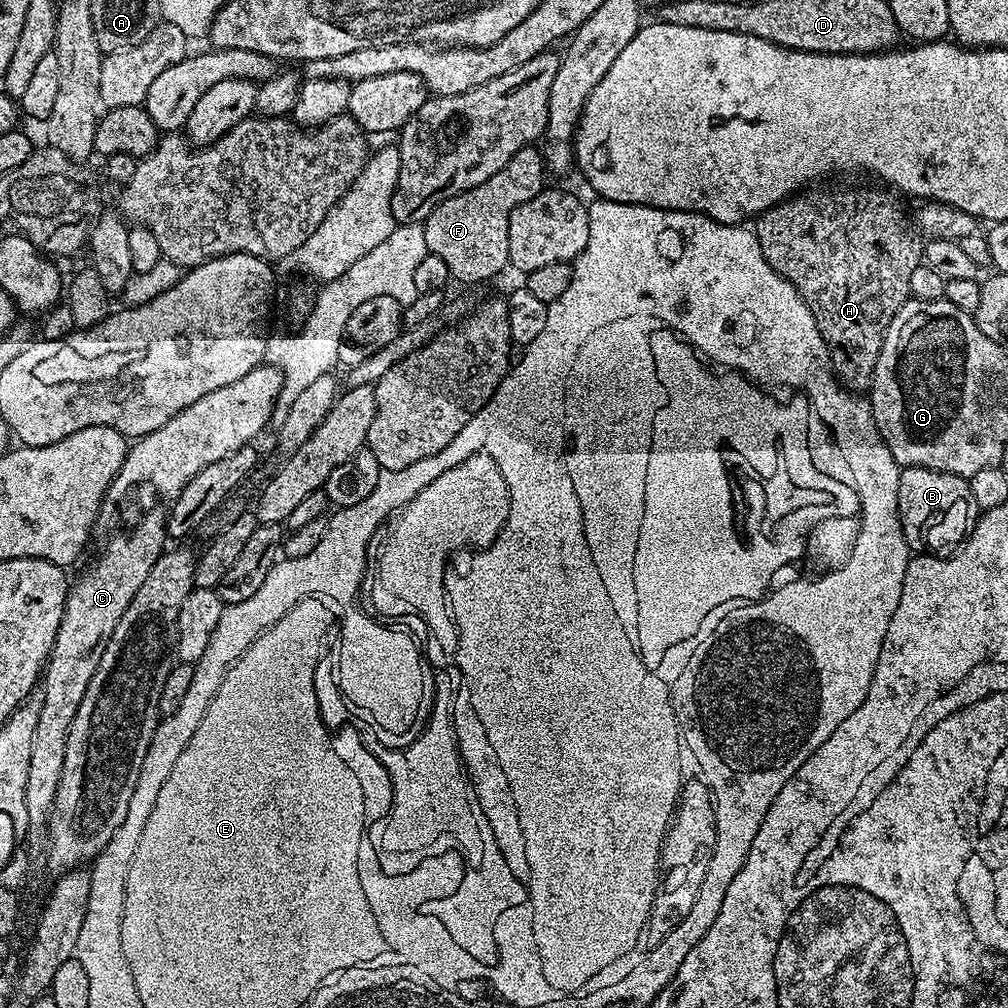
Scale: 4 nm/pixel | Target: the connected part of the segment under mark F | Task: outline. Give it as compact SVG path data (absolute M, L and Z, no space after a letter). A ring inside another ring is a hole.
M529 146L518 150L498 174L486 178L478 186L466 190L449 200L443 200L422 221L429 253L446 262L449 277L464 284L480 284L492 280L503 268L509 267L510 214L522 202L543 192L546 187L546 160L539 147Z

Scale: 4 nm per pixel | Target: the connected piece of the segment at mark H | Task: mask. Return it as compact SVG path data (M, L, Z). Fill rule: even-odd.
M816 188L813 192L805 191L803 194L793 195L784 201L783 204L776 204L772 208L766 209L755 217L754 231L758 242L762 246L762 254L770 266L774 266L776 273L782 278L786 278L802 294L802 298L810 306L814 318L820 327L820 333L824 341L828 343L830 355L832 357L832 370L836 374L837 380L845 388L857 393L864 394L872 387L872 375L874 366L878 362L878 354L882 350L882 342L894 314L909 300L910 274L922 263L924 254L924 244L918 239L913 225L904 217L904 208L895 200L897 197L891 191L879 192L876 188L848 188L845 192L827 192L824 188Z

